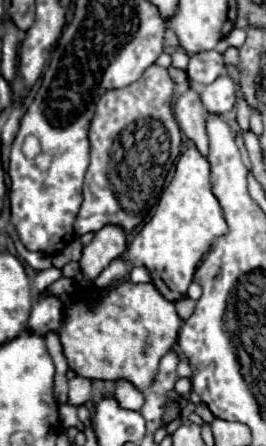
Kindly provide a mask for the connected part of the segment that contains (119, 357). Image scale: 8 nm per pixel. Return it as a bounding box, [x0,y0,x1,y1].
[60,278,182,392]

